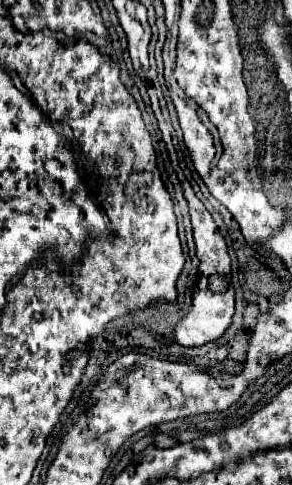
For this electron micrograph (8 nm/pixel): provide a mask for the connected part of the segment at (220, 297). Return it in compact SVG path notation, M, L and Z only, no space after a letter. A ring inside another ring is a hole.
M232 284L224 293L212 293L208 287L205 287L205 294L200 293L202 291L194 294L190 313L182 317L174 329L176 343L184 347L202 347L220 339L236 311Z

